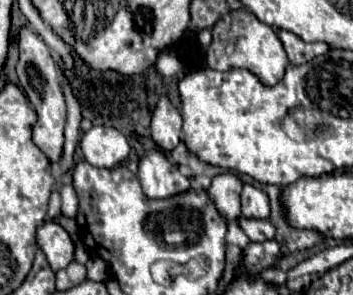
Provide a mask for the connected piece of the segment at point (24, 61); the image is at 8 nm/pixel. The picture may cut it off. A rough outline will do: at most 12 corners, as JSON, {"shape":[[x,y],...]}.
{"shape":[[19,27],[19,85],[39,121],[33,143],[59,161],[65,99],[35,29]]}

